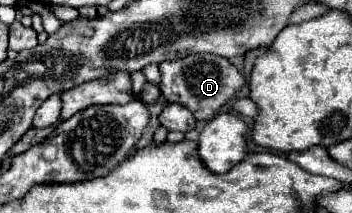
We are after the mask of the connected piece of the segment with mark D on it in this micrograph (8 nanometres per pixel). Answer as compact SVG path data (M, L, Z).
M198 53L178 61L160 63L160 73L162 97L168 103L180 103L190 109L196 121L210 121L218 113L218 109L230 103L234 99L234 93L244 85L244 77L238 73L238 69L228 59L212 53Z

